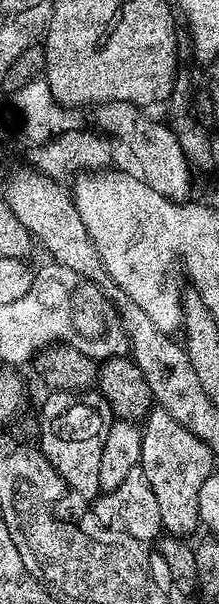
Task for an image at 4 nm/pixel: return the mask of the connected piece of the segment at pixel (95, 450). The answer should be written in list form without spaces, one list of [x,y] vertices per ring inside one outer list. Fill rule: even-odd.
[[[95,390],[85,391],[52,391],[49,399],[40,407],[40,419],[44,428],[40,431],[38,449],[50,461],[56,472],[66,481],[72,491],[77,491],[83,499],[95,500],[101,494],[98,485],[98,469],[102,462],[102,445],[106,445],[106,433],[110,433],[110,425],[114,416],[110,405]]]

